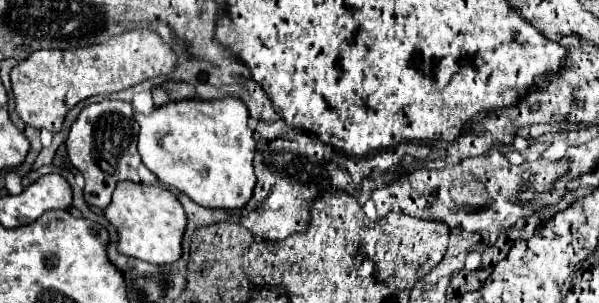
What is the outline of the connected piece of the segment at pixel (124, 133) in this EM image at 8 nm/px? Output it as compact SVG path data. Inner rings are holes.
M104 99L100 103L94 103L78 115L76 123L70 129L66 149L72 165L84 175L86 187L84 187L84 199L88 205L106 209L112 199L112 191L118 181L134 181L140 183L138 177L138 165L142 163L138 147L136 147L136 119L134 109L126 101L114 101Z

